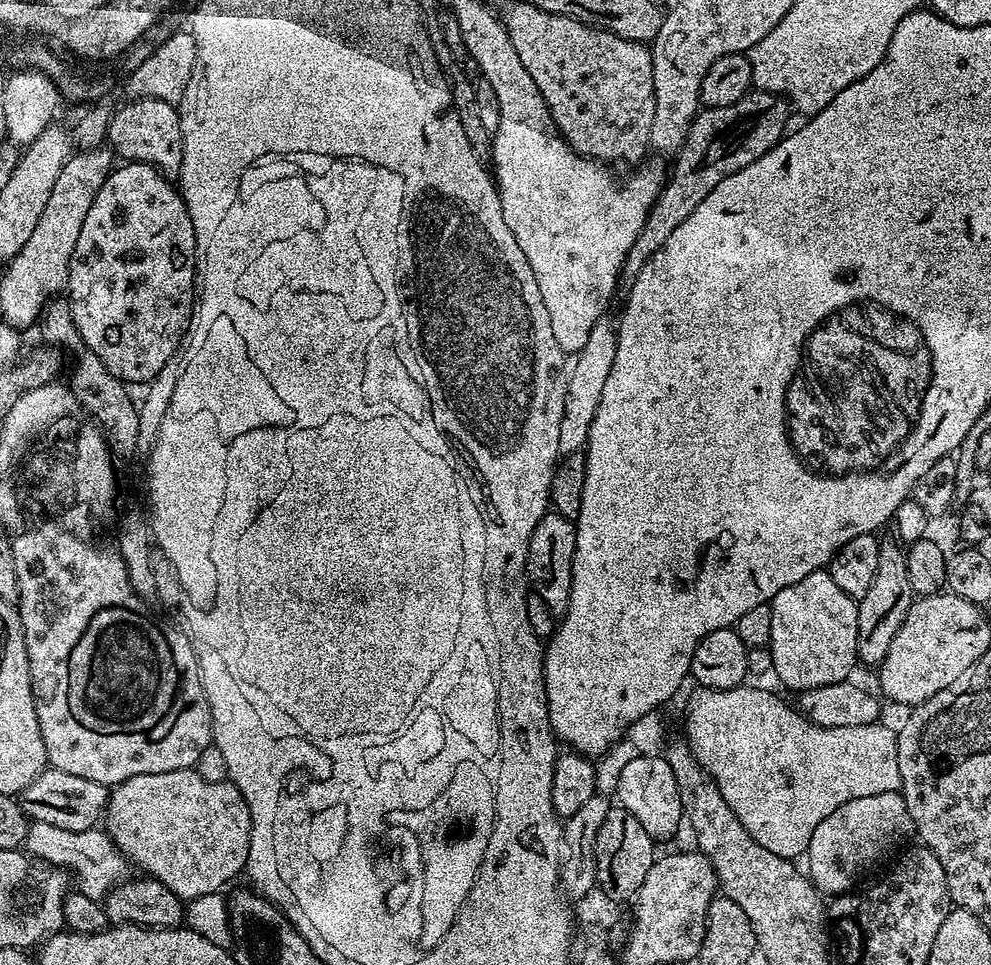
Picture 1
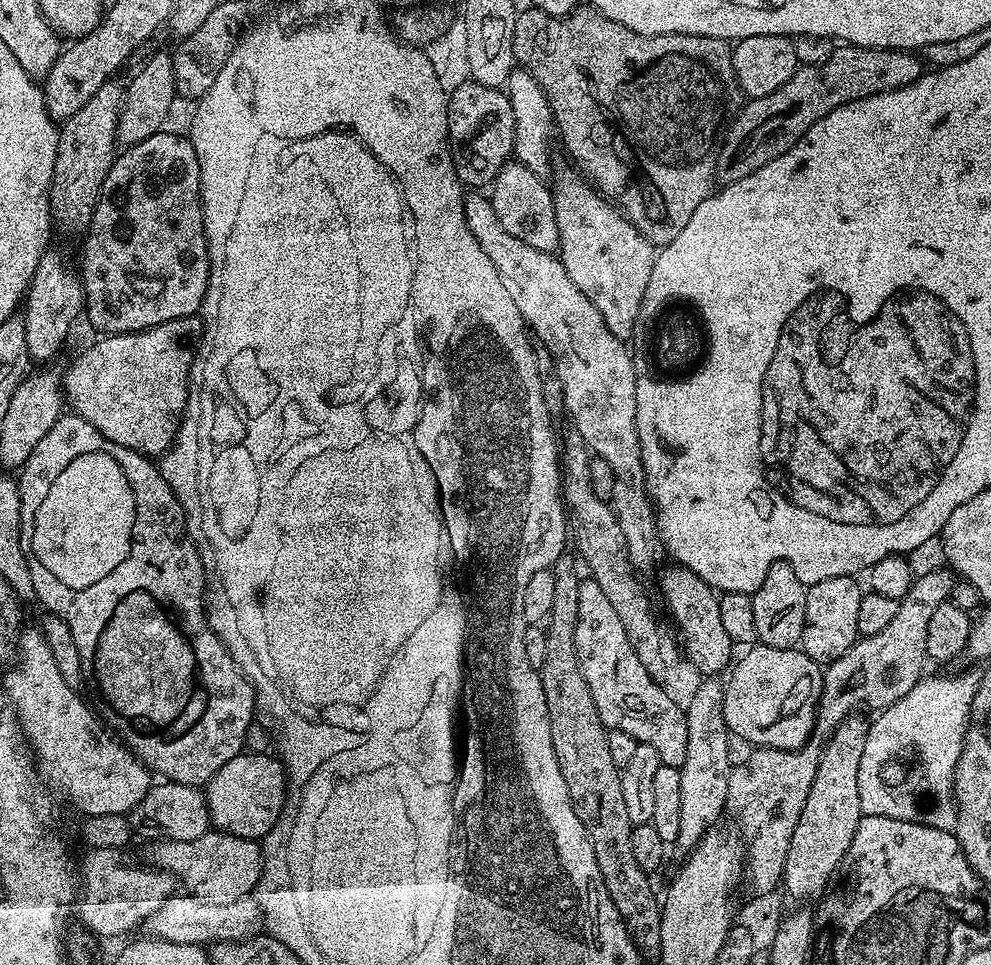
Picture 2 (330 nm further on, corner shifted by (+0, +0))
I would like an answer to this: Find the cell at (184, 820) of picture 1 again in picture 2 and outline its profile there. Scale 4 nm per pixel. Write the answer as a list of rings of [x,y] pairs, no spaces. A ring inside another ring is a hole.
[[[239,752],[218,774],[214,774],[206,785],[208,818],[213,829],[229,832],[238,838],[263,841],[264,835],[278,822],[284,809],[284,800],[288,796],[288,778],[284,774],[283,763],[275,755],[264,753]]]

